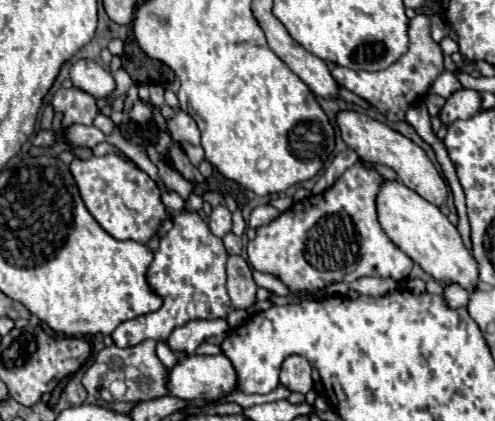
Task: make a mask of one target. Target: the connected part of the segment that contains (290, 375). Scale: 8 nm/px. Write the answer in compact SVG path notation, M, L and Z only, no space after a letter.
M290 355L284 359L280 369L280 383L288 387L290 391L308 393L312 389L312 377L310 377L310 363L300 355Z

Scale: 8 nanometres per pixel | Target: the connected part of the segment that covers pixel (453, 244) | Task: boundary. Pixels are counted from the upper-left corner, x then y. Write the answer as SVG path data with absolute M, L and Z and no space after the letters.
M382 181L376 195L378 223L384 233L398 245L414 263L418 263L428 275L442 283L458 283L470 289L478 281L478 265L472 253L462 245L458 229L448 221L442 211L420 197L416 191L408 189L400 181Z

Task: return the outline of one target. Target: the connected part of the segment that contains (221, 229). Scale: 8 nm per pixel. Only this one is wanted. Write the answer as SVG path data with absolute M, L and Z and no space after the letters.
M224 205L214 207L208 217L208 227L216 237L224 237L232 229L232 213Z

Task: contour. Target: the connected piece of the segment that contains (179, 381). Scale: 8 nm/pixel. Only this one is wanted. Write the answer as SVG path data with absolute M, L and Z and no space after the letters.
M222 353L214 357L186 355L168 369L166 387L180 399L218 399L236 389L236 371Z

